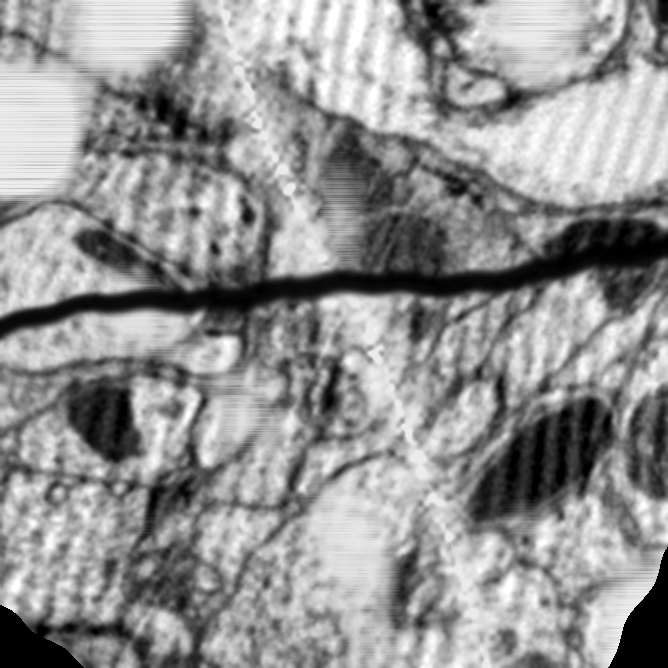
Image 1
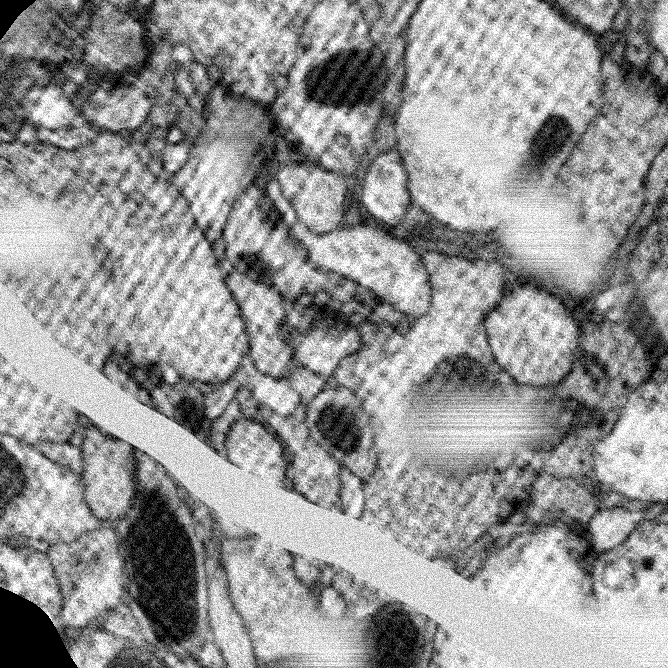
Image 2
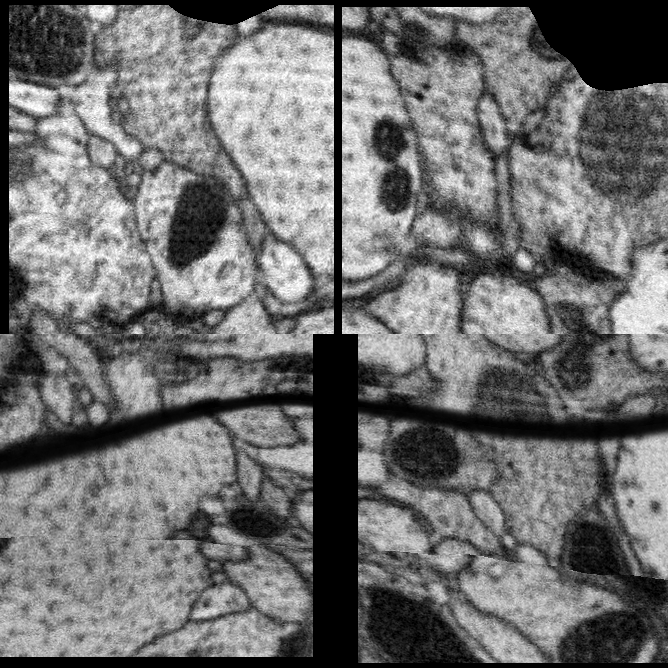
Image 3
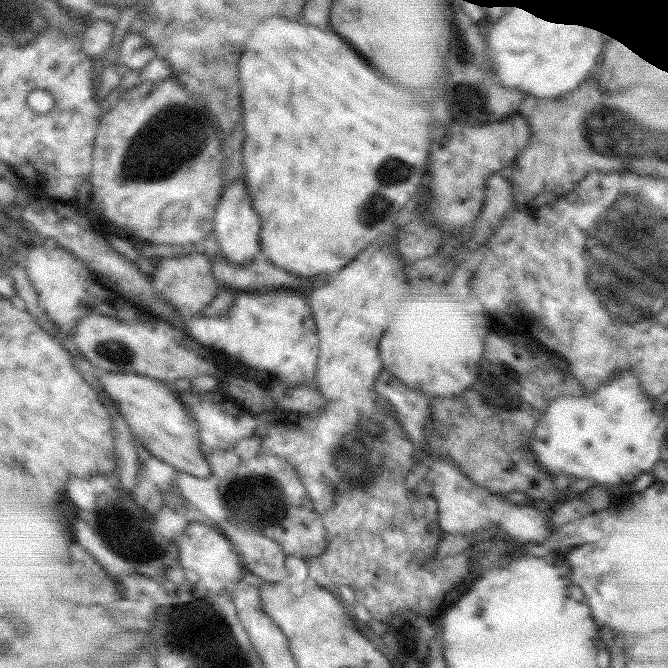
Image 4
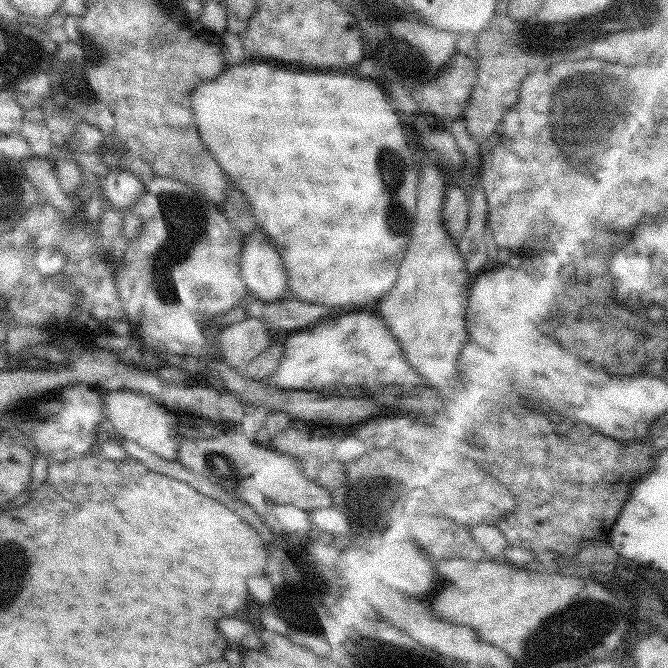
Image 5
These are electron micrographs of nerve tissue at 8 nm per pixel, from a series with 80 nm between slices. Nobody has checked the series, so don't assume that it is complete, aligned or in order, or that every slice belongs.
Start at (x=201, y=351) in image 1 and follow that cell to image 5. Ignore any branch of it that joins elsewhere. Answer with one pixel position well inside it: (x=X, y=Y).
(x=263, y=271)

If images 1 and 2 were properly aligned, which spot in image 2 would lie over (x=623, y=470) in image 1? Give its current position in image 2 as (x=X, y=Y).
(x=132, y=642)

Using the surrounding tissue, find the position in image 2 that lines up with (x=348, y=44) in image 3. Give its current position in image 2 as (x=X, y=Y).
(x=581, y=43)

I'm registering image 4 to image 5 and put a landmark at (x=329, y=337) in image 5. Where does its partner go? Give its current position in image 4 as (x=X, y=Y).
(x=275, y=309)

